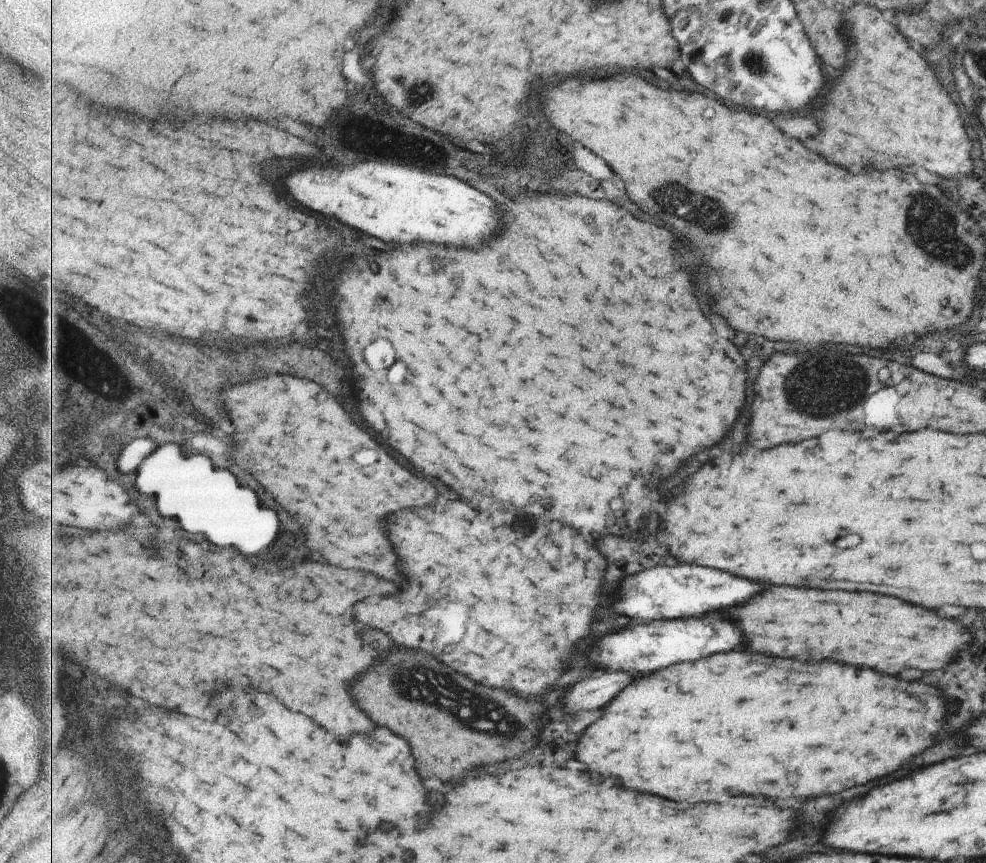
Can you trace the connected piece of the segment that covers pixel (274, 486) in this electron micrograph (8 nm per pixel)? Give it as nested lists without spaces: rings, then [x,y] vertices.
[[[273,374],[227,388],[223,400],[231,420],[239,426],[233,460],[251,472],[305,528],[307,546],[321,552],[331,564],[373,570],[377,576],[401,582],[403,576],[395,566],[397,556],[385,536],[383,520],[387,514],[407,508],[409,500],[411,506],[433,504],[439,496],[433,482],[401,466],[351,420],[335,396],[313,380]]]

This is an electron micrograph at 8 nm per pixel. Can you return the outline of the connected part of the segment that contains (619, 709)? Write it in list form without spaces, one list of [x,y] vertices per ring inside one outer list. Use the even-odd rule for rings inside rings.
[[[733,650],[733,652],[723,652],[717,656],[701,658],[695,664],[675,664],[673,668],[663,668],[661,672],[653,672],[649,676],[643,676],[641,680],[629,684],[621,694],[617,694],[607,706],[603,718],[589,726],[579,742],[579,752],[577,758],[587,764],[589,772],[593,776],[601,778],[615,778],[619,784],[627,788],[637,788],[639,792],[649,792],[657,796],[665,796],[669,800],[677,802],[725,802],[727,796],[765,796],[765,798],[775,798],[777,792],[791,794],[793,798],[809,798],[809,796],[821,796],[821,794],[835,794],[839,790],[851,788],[853,784],[865,784],[869,780],[881,778],[889,772],[895,772],[903,760],[913,758],[915,754],[923,752],[927,746],[933,744],[935,732],[943,726],[943,716],[945,716],[945,704],[941,702],[939,694],[923,684],[917,682],[903,682],[895,680],[889,676],[877,676],[871,670],[861,670],[857,674],[857,668],[845,666],[845,664],[833,664],[833,662],[797,662],[797,660],[783,660],[783,658],[773,658],[773,656],[763,656],[763,654],[753,654],[745,650]],[[765,682],[775,688],[775,692],[763,692]]]

